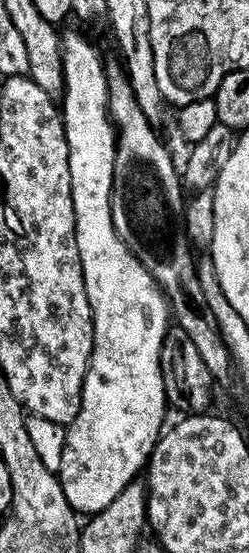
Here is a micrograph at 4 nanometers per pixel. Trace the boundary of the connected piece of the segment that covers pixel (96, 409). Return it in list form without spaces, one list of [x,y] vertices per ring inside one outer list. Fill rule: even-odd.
[[[65,33],[62,42],[62,62],[66,87],[60,100],[62,125],[66,128],[70,169],[72,170],[72,202],[76,210],[76,242],[88,290],[88,302],[94,315],[94,353],[82,391],[82,409],[69,425],[66,449],[60,461],[62,489],[74,511],[86,518],[108,510],[112,502],[143,475],[154,447],[164,435],[166,424],[166,391],[162,377],[162,347],[172,327],[170,301],[161,288],[130,252],[118,236],[112,218],[110,199],[114,193],[114,163],[118,153],[118,138],[108,106],[108,70],[102,66],[97,52],[82,36]]]

